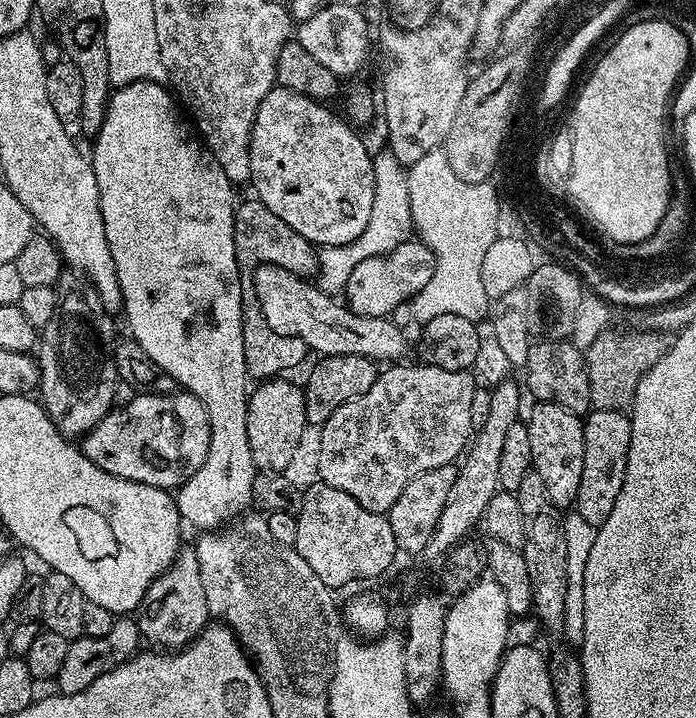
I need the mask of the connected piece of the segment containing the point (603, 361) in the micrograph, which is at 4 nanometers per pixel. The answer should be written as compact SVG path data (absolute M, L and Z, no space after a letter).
M643 326L632 328L629 332L609 330L598 334L598 338L594 338L584 353L584 365L590 378L592 408L619 412L631 409L638 384L654 364L672 349L672 341L673 337L669 333L651 332Z

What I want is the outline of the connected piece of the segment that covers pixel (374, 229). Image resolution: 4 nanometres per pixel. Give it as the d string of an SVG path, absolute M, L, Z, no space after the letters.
M390 150L376 152L372 165L376 173L376 193L374 194L374 210L370 210L370 222L366 222L366 230L354 242L342 246L324 246L319 249L320 267L318 269L318 286L324 292L343 293L350 274L354 274L354 266L358 262L366 262L366 258L385 256L393 252L399 244L405 244L413 235L410 190L407 189L408 174L405 165L394 158Z

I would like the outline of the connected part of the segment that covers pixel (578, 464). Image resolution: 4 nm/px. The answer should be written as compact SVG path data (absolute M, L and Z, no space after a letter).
M543 402L535 406L537 408L526 416L534 474L542 478L546 491L550 493L550 502L554 502L558 509L568 510L575 505L578 482L582 482L584 421L577 413L566 410L566 406Z

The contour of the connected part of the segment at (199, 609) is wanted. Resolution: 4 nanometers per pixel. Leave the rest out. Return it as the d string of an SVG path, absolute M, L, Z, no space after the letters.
M184 546L176 553L174 562L146 590L138 609L140 635L149 645L160 650L186 648L210 623L206 594L202 587L202 573L198 570L195 547Z

